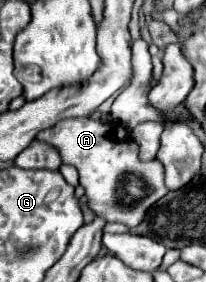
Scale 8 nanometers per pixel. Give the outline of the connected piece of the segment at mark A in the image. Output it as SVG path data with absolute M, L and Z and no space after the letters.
M70 118L64 122L58 122L56 126L42 130L38 134L40 142L48 142L50 146L54 146L62 158L64 164L70 164L78 170L79 184L85 190L88 206L90 210L98 216L102 216L106 222L120 222L128 228L138 226L146 212L150 210L152 204L156 204L162 196L166 196L170 190L164 184L164 166L160 164L158 158L154 160L140 160L138 156L138 144L132 138L132 130L124 128L120 124L114 122L98 122L92 118Z

